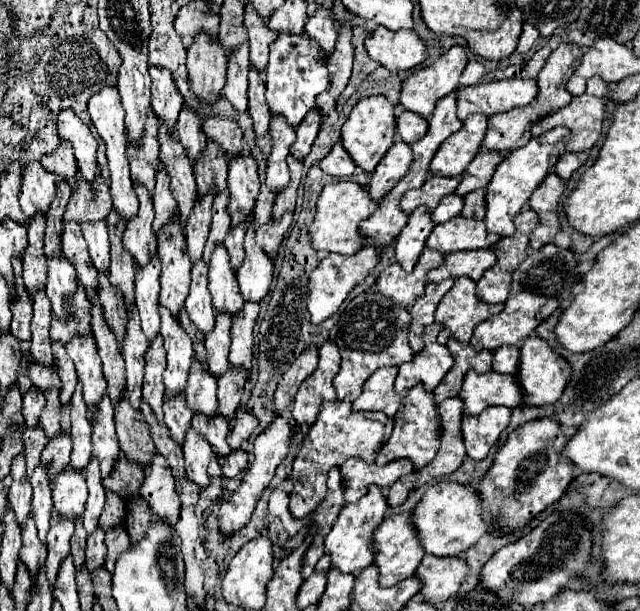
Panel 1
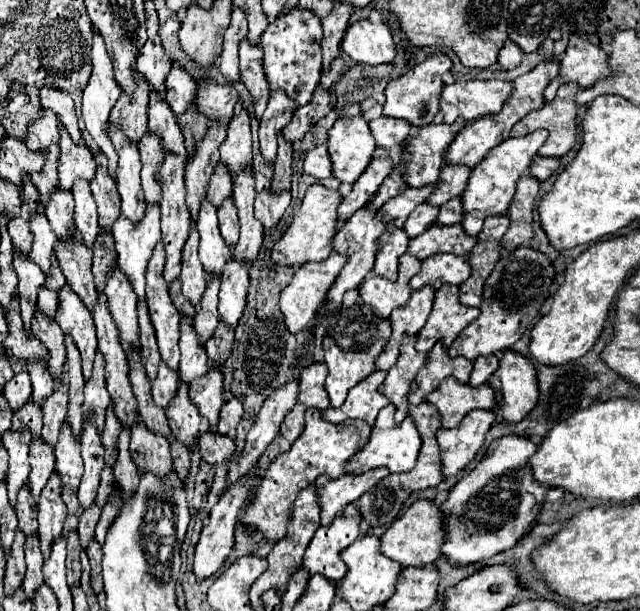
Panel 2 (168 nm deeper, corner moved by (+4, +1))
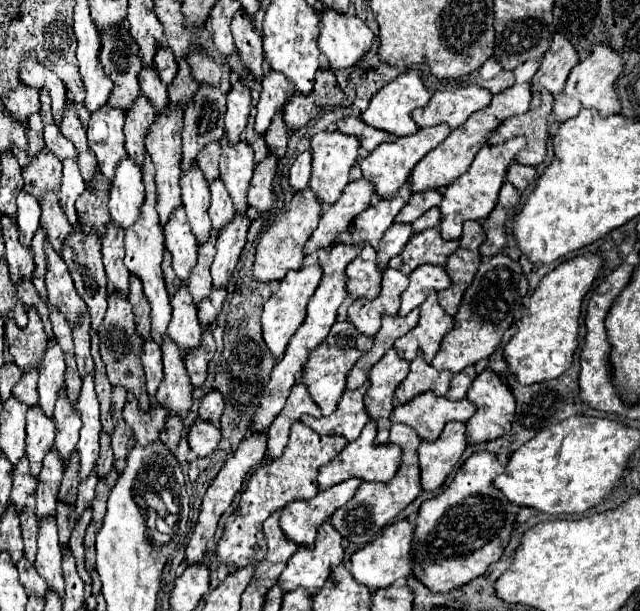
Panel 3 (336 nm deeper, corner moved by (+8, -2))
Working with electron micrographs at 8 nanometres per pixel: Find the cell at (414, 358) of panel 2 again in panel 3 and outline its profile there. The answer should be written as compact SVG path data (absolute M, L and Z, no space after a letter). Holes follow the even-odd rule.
M394 349L386 351L382 361L370 369L370 387L364 397L366 411L370 419L376 421L378 433L376 433L376 445L388 443L388 431L390 431L390 413L392 413L392 397L396 387L406 379L408 375L408 361L398 357Z

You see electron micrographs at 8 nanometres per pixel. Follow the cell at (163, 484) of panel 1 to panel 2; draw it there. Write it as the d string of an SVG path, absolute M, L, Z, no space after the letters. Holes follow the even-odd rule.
M144 422L134 424L130 436L130 456L138 466L140 474L158 474L158 478L166 478L172 470L170 458L170 442L160 434L150 432Z

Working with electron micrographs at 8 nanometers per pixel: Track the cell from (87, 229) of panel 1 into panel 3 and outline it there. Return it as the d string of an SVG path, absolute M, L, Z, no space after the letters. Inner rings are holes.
M66 159L66 161L62 161L62 165L64 165L64 169L62 169L62 185L60 185L60 205L62 205L68 221L72 225L76 225L78 213L76 213L74 203L86 189L86 183L84 183L78 163L74 159Z

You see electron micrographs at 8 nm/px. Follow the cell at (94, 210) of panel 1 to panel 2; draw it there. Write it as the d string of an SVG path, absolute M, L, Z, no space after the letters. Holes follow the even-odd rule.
M60 128L60 166L58 166L58 176L60 176L60 190L70 192L76 178L92 180L96 174L96 162L90 150L82 144L74 144L72 138L66 134L64 128Z

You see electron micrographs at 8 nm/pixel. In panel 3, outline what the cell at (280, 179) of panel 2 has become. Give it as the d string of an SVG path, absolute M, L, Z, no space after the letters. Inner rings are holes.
M278 113L278 117L274 117L274 121L270 123L270 127L266 131L268 151L274 153L278 159L284 157L284 153L286 153L286 141L288 141L288 129L284 125L282 113Z

